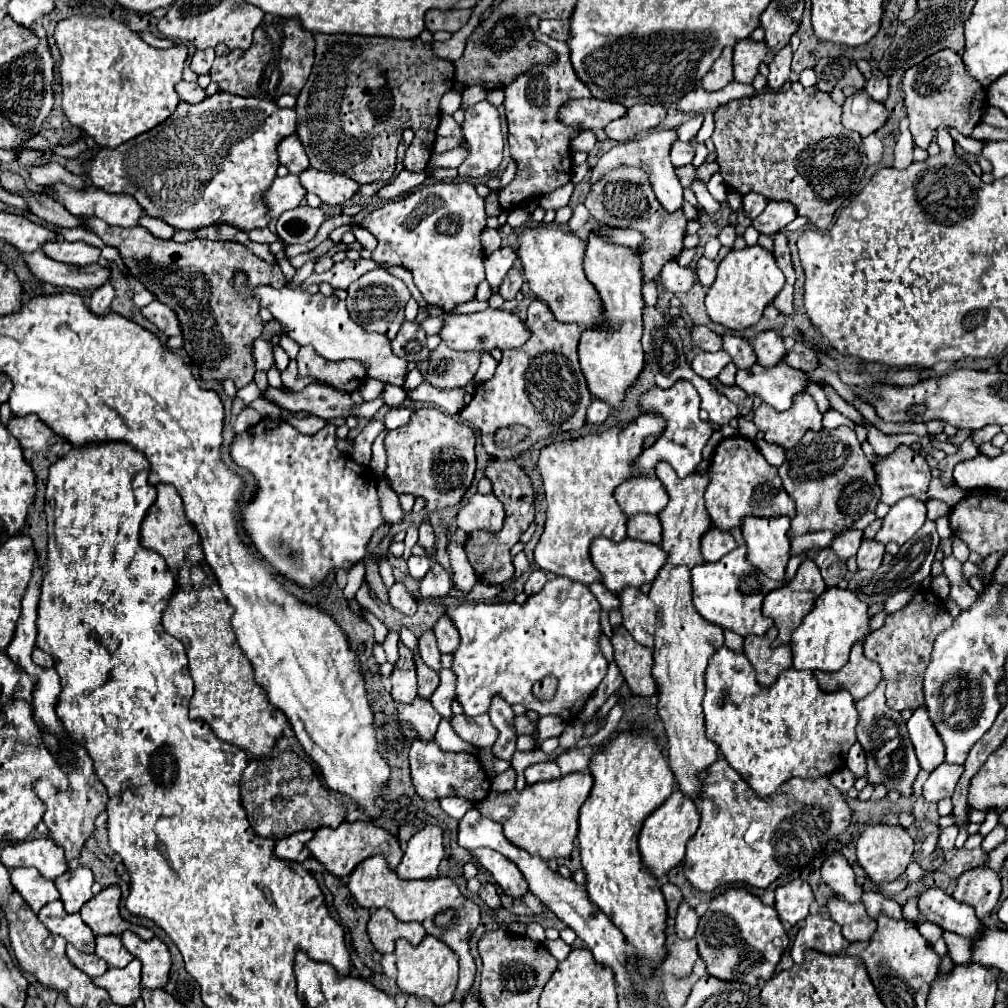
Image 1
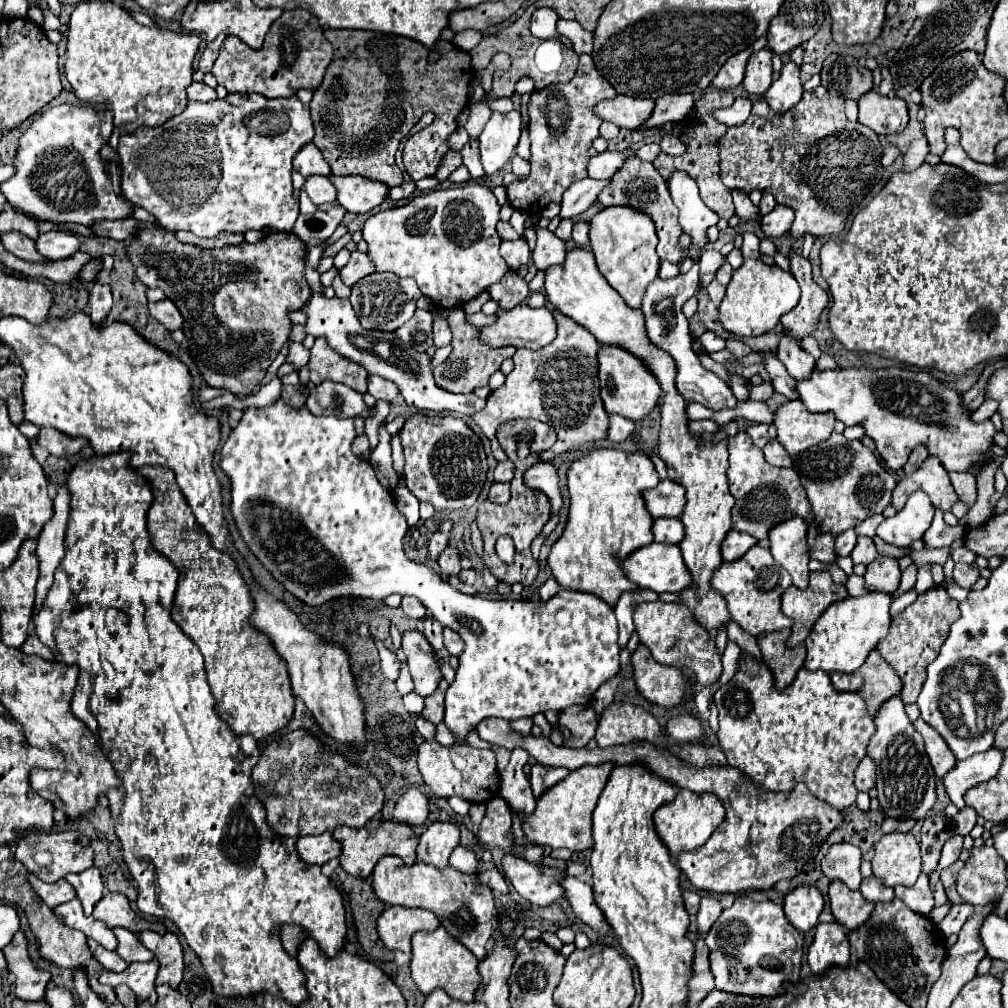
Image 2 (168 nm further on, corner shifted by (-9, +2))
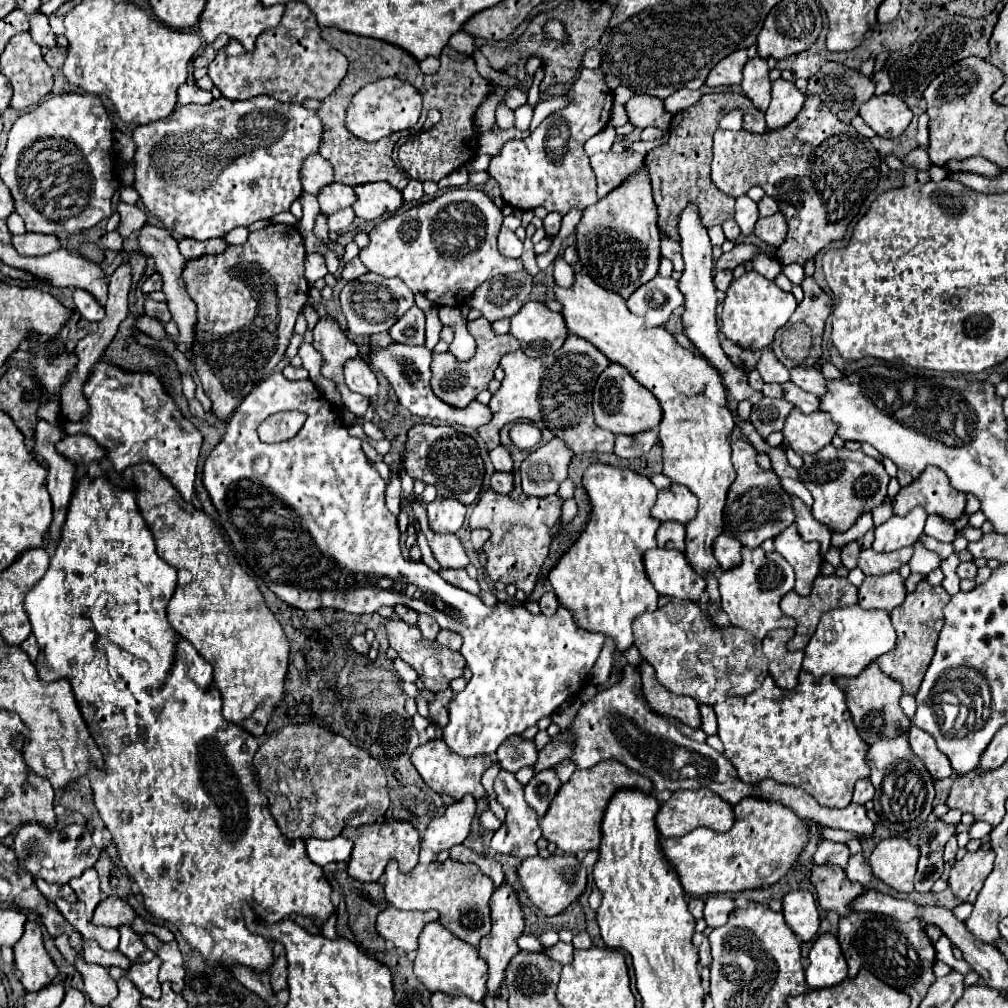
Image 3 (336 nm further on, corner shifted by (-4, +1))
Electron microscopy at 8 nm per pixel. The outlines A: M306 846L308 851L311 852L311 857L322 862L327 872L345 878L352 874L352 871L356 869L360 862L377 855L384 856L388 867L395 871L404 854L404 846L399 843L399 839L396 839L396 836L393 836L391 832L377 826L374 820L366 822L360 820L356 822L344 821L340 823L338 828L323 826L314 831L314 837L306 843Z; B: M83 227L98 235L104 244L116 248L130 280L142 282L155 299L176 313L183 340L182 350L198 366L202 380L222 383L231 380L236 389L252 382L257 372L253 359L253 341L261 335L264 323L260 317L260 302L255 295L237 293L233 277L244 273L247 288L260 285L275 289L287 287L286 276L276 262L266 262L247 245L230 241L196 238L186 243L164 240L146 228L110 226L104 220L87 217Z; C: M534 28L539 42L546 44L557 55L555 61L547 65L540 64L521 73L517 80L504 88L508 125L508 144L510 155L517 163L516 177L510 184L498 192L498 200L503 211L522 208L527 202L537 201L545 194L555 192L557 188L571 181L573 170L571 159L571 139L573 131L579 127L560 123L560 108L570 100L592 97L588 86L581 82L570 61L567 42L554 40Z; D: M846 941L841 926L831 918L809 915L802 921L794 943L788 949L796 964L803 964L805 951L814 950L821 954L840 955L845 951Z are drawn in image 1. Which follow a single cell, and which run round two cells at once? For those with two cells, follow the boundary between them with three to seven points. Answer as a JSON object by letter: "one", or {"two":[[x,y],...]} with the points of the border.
{"A":"one","B":"one","C":"one","D":"one"}

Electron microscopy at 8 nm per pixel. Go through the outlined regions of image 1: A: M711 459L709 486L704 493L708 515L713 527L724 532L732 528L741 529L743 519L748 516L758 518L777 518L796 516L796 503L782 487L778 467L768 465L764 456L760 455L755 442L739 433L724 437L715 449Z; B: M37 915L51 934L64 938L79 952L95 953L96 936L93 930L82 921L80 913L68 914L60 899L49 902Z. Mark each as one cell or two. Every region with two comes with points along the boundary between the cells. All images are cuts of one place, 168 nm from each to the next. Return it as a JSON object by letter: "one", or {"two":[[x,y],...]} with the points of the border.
{"A":"one","B":"one"}

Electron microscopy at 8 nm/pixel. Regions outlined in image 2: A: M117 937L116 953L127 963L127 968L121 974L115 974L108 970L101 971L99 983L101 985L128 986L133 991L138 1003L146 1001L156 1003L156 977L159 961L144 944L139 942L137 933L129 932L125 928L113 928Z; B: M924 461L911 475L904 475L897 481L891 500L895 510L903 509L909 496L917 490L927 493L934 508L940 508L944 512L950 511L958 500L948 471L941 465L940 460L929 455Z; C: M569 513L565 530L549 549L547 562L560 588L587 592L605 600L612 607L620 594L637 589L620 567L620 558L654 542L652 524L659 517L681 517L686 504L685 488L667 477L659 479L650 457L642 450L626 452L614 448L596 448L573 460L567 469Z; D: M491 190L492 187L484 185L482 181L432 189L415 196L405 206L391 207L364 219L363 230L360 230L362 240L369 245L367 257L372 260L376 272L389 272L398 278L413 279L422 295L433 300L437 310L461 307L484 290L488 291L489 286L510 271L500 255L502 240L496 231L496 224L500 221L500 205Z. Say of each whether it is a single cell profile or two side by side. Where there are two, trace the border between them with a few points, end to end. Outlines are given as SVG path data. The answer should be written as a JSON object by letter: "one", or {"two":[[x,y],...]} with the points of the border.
{"A":{"two":[[154,957],[148,961],[132,962],[127,965]]},"B":"one","C":{"two":[[659,480],[655,485],[646,488],[641,493],[646,509],[654,518]]},"D":"one"}

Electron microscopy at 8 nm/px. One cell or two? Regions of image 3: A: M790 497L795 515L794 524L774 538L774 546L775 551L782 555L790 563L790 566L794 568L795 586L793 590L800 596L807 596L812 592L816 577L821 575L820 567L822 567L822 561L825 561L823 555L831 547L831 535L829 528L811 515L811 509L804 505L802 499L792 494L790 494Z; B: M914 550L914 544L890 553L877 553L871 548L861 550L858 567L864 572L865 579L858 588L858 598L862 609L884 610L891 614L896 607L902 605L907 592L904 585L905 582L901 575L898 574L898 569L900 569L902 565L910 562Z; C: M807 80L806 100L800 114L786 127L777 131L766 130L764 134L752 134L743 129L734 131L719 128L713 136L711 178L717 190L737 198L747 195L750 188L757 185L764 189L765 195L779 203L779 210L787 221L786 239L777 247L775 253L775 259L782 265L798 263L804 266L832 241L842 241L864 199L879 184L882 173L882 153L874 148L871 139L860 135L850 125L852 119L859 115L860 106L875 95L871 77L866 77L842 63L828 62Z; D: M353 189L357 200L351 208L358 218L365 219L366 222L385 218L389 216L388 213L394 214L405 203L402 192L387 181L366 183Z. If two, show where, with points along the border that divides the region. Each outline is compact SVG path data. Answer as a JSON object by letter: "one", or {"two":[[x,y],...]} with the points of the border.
{"A":{"two":[[794,523],[797,532],[806,540],[815,540],[823,554]]},"B":{"two":[[897,572],[881,575],[865,576]]},"C":{"two":[[806,96],[814,94],[839,120],[849,125]]},"D":"one"}

